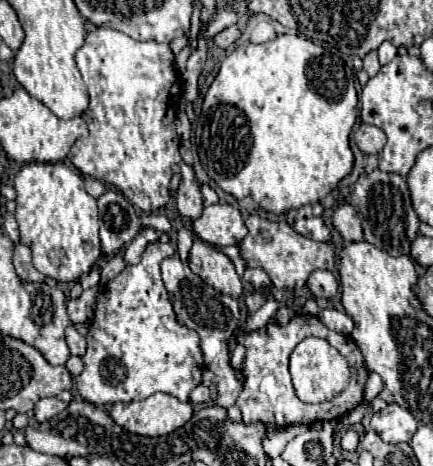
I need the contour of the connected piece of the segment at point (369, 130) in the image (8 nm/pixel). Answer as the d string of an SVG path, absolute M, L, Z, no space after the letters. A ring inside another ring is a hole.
M361 123L359 129L355 131L355 141L359 145L359 149L365 153L365 155L377 155L383 147L385 147L385 135L383 135L383 129L375 127L375 125L365 125Z

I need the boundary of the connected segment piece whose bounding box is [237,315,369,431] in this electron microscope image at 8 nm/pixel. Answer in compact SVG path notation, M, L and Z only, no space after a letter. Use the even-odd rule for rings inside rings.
M297 315L287 325L277 325L275 321L269 321L265 327L261 327L253 333L243 333L237 341L241 345L245 345L245 349L247 349L243 371L241 371L243 379L245 379L243 391L237 397L237 407L241 409L245 423L263 423L267 427L267 431L275 431L275 429L281 429L281 427L293 425L293 423L311 425L317 421L339 421L339 417L347 415L347 411L355 409L363 401L363 389L365 389L369 371L363 363L363 355L361 355L359 347L355 345L355 341L351 337L331 331L317 317ZM307 337L327 339L335 349L339 349L339 353L343 353L347 357L349 367L353 371L349 387L335 399L319 403L319 405L299 401L299 397L293 391L293 383L291 383L291 375L289 375L289 355L295 349L295 345Z

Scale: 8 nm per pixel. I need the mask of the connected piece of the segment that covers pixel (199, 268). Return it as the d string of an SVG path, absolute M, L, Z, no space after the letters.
M195 239L189 255L189 267L219 293L231 295L233 299L239 299L243 295L243 281L237 275L235 265L213 245Z

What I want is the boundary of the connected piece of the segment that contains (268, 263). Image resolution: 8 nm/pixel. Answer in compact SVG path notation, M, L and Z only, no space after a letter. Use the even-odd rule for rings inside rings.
M249 215L245 219L249 229L247 237L237 243L241 257L247 267L263 269L277 289L295 289L303 287L311 271L315 269L333 269L335 267L335 245L319 243L299 235L287 221L269 221L259 215Z

